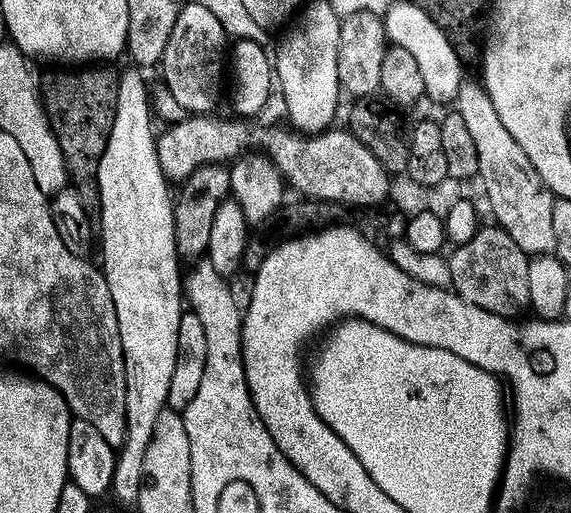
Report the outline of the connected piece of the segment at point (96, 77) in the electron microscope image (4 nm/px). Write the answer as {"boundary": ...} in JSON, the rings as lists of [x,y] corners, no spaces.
{"boundary":[[[93,65],[88,68],[90,71],[57,69],[54,75],[47,76],[45,80],[42,78],[39,83],[41,104],[45,106],[45,116],[49,118],[51,129],[59,141],[59,149],[63,149],[69,183],[85,202],[85,212],[90,221],[101,214],[97,174],[103,149],[107,149],[107,137],[111,137],[117,104],[118,76],[103,68]]]}

